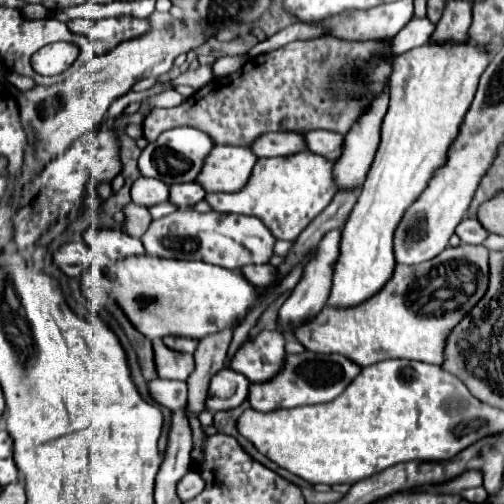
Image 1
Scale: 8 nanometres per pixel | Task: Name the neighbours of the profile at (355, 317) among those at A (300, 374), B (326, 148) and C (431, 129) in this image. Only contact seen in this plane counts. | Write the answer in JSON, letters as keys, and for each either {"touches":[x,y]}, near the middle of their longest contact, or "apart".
{"A":{"touches":[335,353]},"B":"apart","C":{"touches":[367,299]}}

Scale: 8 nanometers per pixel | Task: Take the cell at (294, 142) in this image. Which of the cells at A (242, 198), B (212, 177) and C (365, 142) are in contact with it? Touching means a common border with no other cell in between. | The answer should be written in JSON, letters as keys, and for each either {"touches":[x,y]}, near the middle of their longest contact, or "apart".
{"A":{"touches":[283,155]},"B":{"touches":[253,151]},"C":"apart"}

